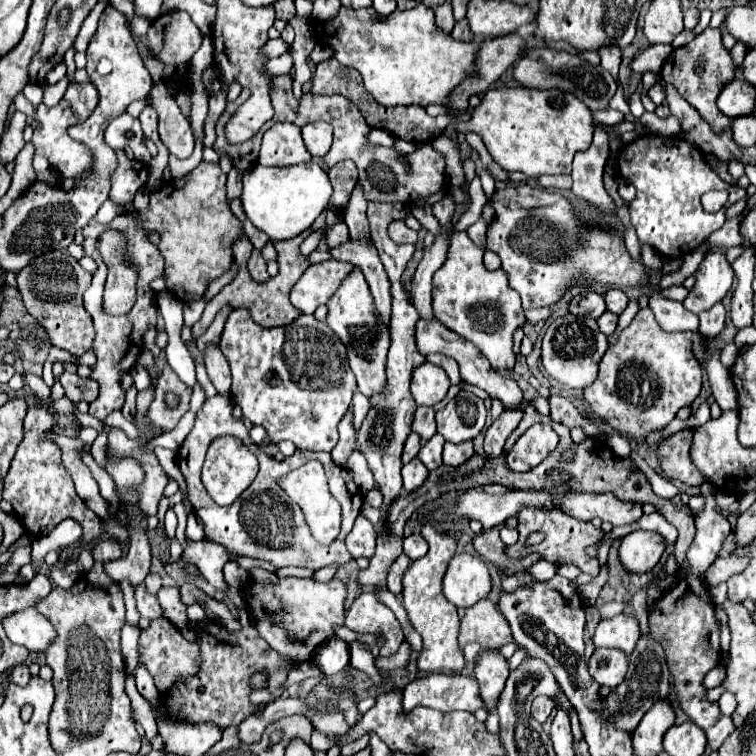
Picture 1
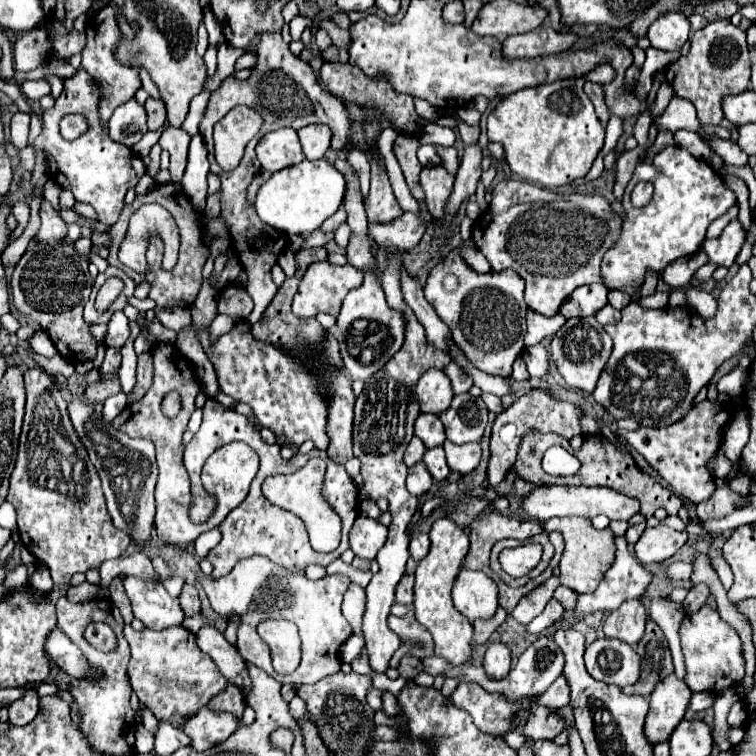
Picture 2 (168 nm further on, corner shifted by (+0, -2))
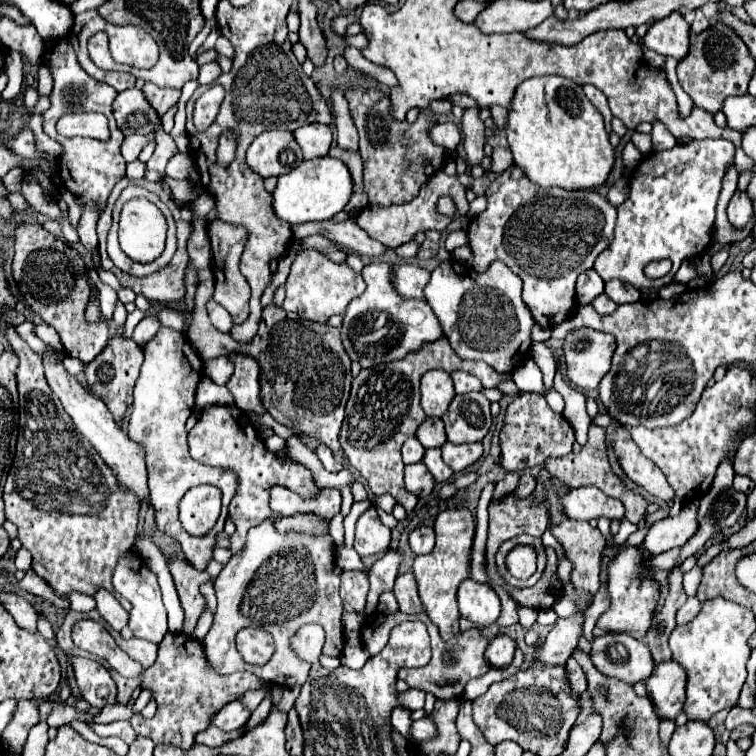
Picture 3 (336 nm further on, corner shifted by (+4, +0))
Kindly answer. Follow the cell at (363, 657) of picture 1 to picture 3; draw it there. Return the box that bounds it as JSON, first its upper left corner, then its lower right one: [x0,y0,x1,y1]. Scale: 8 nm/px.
[392,707,412,741]

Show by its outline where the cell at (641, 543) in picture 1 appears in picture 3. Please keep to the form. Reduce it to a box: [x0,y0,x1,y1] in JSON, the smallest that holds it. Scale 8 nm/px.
[644,501,698,555]

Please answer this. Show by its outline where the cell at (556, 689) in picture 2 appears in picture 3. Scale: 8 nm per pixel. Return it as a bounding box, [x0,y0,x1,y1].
[566,657,588,693]

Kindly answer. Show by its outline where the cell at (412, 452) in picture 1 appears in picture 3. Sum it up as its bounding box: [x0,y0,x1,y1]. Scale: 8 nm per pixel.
[402,437,424,465]

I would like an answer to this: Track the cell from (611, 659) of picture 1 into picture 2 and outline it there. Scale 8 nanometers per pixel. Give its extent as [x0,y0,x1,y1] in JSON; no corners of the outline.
[584,639,640,685]

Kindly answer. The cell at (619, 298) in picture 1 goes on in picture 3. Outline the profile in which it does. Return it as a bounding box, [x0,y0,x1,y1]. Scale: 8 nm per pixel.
[604,279,640,303]

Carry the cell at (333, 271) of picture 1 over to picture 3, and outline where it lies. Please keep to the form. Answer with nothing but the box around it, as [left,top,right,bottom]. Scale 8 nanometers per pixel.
[282,249,364,323]

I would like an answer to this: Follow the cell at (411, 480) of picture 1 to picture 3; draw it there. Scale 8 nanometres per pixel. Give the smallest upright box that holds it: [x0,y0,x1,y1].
[404,461,436,499]

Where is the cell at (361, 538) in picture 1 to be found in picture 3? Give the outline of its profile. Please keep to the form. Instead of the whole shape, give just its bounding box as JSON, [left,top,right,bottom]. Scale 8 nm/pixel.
[354,507,390,557]

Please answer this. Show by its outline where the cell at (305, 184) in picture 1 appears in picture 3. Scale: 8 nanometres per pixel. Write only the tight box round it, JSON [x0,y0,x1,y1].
[274,157,352,225]

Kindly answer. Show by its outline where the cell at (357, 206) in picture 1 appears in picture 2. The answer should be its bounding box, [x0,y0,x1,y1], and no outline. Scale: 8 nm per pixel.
[346,147,370,199]

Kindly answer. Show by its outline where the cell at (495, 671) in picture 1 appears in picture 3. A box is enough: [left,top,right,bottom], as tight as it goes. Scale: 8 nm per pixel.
[486,635,516,669]

